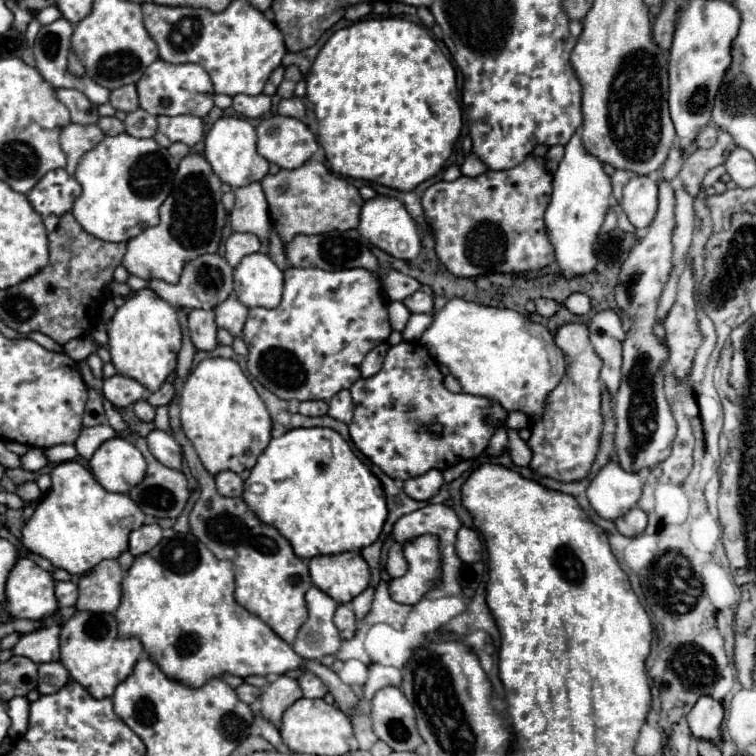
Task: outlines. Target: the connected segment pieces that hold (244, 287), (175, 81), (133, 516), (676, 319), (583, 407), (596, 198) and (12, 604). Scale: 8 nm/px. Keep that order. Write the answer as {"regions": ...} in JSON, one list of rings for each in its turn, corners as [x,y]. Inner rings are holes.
{"regions":[[[[251,253],[235,267],[235,293],[247,307],[277,307],[283,293],[283,271],[265,253]]],[[[157,59],[153,65],[145,69],[143,77],[137,81],[137,93],[139,93],[139,107],[155,117],[181,115],[181,113],[205,117],[213,109],[213,97],[215,97],[211,79],[201,65],[195,65],[195,63],[171,65],[163,59]],[[187,103],[189,103],[189,109],[187,109]]],[[[75,461],[59,463],[51,471],[51,481],[53,481],[53,485],[45,493],[45,499],[41,499],[37,503],[35,513],[31,515],[31,519],[23,527],[21,543],[29,551],[49,559],[53,563],[53,567],[65,569],[77,577],[91,573],[95,569],[95,565],[99,565],[103,559],[117,559],[129,547],[129,533],[143,525],[143,521],[145,521],[143,511],[127,495],[111,493],[111,491],[103,489],[95,481],[91,471],[87,467],[83,467],[81,463],[75,463]]],[[[687,265],[679,277],[677,301],[665,319],[667,343],[669,343],[669,351],[671,351],[669,363],[673,367],[673,373],[681,381],[685,379],[685,375],[691,367],[695,349],[701,345],[701,333],[697,329],[697,319],[695,319],[693,289],[695,289],[695,283],[691,277],[691,265]]],[[[563,323],[555,335],[557,347],[565,355],[567,371],[561,383],[549,393],[545,415],[531,425],[531,445],[533,459],[531,469],[537,475],[545,475],[557,481],[579,481],[591,469],[591,463],[597,455],[599,435],[603,427],[601,419],[601,391],[603,383],[599,379],[601,361],[589,341],[589,329],[585,323]]],[[[579,133],[565,145],[565,155],[553,175],[553,193],[545,211],[545,225],[555,247],[555,259],[567,277],[589,273],[595,267],[593,243],[603,225],[605,211],[611,205],[611,179],[603,171],[603,163],[587,153]]],[[[19,557],[7,579],[7,603],[3,605],[3,613],[15,619],[49,617],[57,611],[53,587],[55,581],[49,571],[27,557]]]]}

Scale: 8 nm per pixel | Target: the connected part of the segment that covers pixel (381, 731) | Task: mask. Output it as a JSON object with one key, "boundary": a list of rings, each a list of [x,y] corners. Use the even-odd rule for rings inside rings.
{"boundary":[[[383,687],[371,699],[373,733],[393,751],[415,751],[423,739],[415,727],[413,705],[397,687]]]}

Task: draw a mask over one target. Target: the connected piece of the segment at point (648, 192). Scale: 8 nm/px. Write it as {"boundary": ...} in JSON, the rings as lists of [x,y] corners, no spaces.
{"boundary":[[[635,175],[623,187],[621,199],[623,211],[627,213],[629,221],[641,229],[647,227],[657,211],[657,183],[651,175]]]}

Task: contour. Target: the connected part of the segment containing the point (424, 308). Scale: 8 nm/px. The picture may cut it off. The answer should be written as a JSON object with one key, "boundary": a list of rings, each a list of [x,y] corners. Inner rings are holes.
{"boundary":[[[417,291],[405,299],[405,305],[411,309],[411,313],[431,313],[433,311],[433,297],[423,291]]]}

